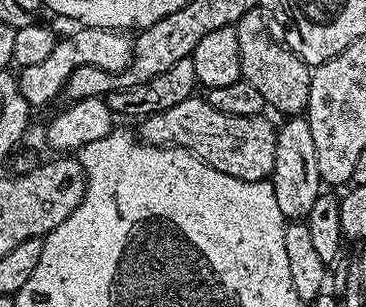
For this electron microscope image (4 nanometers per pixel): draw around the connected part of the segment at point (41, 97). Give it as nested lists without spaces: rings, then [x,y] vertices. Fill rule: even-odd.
[[[76,28],[76,33],[68,37],[60,36],[56,40],[53,55],[42,63],[33,63],[33,67],[25,67],[18,74],[19,90],[25,95],[27,104],[32,107],[47,105],[58,93],[64,92],[69,75],[77,71],[77,67],[101,67],[101,71],[122,73],[132,64],[133,41],[126,32],[118,29]],[[128,37],[128,38],[127,38]]]

